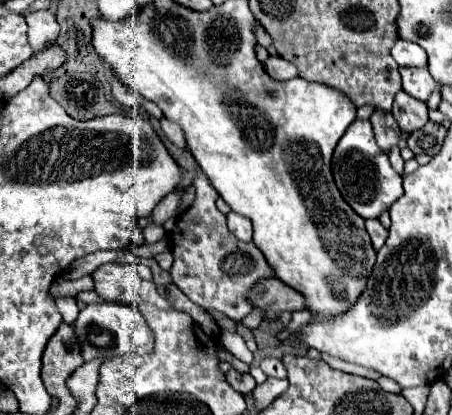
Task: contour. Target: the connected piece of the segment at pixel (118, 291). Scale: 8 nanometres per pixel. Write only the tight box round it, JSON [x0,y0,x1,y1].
[94,263,153,303]

